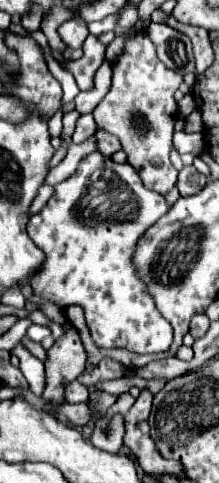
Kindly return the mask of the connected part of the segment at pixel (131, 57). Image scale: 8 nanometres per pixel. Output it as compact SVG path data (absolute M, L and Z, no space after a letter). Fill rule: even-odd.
M145 32L135 34L127 44L123 54L115 60L113 66L113 84L107 96L99 102L93 116L97 126L105 128L123 144L123 150L129 156L129 164L137 170L143 180L143 186L159 194L169 192L177 182L177 170L171 166L171 138L173 126L177 120L177 102L173 94L181 86L183 76L169 70L155 54L153 42L149 42ZM167 114L173 114L173 126L165 126ZM145 122L145 130L143 130Z

